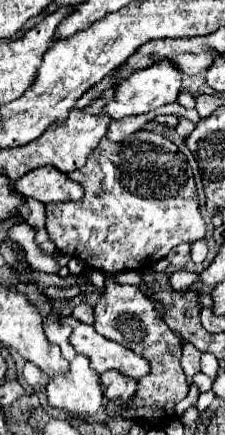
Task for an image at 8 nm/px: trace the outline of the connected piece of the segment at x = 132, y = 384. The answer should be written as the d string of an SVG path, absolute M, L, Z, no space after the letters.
M105 372L101 374L101 386L105 392L105 400L117 400L121 408L129 408L135 392L137 392L137 382L131 378L121 376L119 372Z

